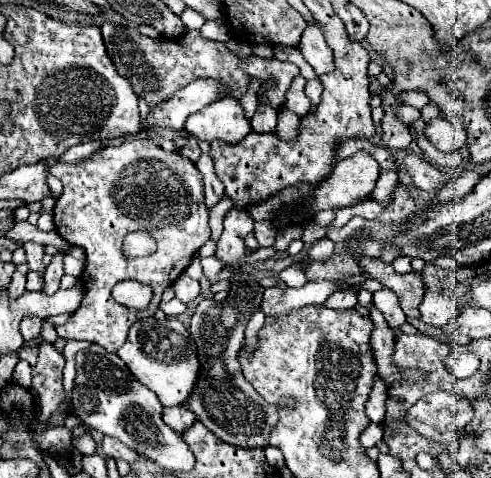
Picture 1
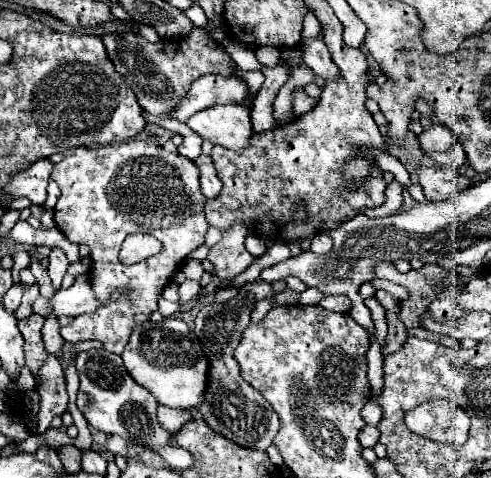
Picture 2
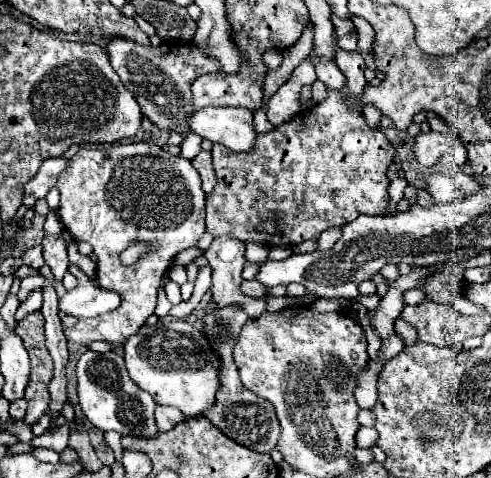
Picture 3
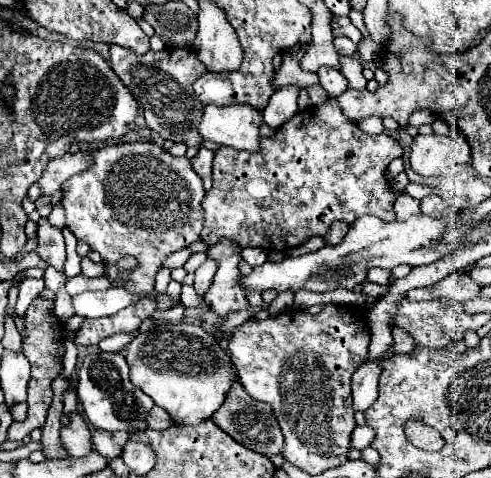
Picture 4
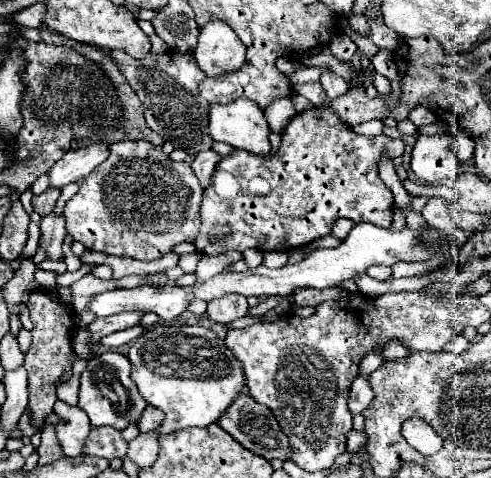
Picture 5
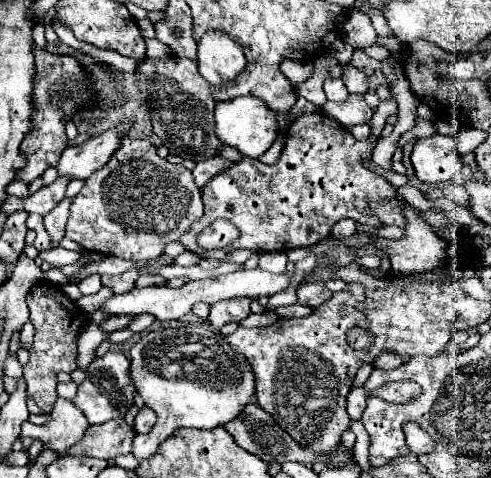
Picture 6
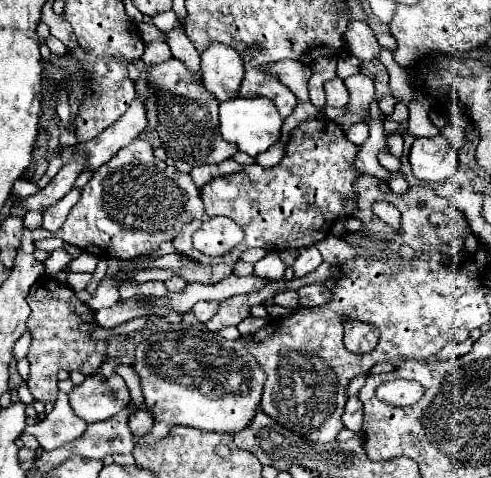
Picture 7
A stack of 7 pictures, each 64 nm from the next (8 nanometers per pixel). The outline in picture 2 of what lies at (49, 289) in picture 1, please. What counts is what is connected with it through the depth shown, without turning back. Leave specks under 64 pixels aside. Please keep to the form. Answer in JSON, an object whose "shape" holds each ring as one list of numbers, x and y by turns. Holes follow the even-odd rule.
{"shape":[[54,248,50,252,48,260,50,260,50,264,48,264,48,276,52,280,54,290,60,290,60,282,62,282,64,274,66,274,66,268,68,268,68,258,66,258,66,254,62,250]]}

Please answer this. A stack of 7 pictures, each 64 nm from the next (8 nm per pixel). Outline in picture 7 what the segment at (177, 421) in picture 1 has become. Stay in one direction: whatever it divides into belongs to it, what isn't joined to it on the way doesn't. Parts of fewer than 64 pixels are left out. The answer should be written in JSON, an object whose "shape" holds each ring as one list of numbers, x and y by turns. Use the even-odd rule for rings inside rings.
{"shape":[[146,408,134,412,130,416,130,426,132,426,132,434,138,438,138,436,144,436,150,432,152,428,152,412,148,412]]}

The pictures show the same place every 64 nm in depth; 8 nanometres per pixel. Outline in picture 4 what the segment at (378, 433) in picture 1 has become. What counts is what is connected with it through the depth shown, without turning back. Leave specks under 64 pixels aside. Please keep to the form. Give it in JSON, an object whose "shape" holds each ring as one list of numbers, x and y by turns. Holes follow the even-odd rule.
{"shape":[[358,426,352,432,352,448,358,448,358,450,368,448,374,442,374,436,376,436,376,432,370,426]]}

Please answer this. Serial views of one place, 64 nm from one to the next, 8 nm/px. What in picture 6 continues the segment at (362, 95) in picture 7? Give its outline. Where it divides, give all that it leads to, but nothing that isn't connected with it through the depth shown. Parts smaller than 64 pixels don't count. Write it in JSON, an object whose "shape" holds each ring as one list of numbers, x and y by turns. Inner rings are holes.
{"shape":[[350,64,342,66,342,80,344,80,344,84,346,84,346,88,350,92,356,92,356,94,366,94,368,92,368,78,366,78,366,74,356,70]]}

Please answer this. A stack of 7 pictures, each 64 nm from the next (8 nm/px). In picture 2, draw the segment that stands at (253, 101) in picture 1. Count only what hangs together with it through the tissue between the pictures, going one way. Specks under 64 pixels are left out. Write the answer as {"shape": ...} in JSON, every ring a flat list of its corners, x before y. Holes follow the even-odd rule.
{"shape":[[240,68,236,70,236,75,243,79,248,88,249,88,249,94,250,94,250,99,248,99,245,102,245,105,251,109,253,106,253,101,254,101,254,95,258,92,258,90,261,88,263,81,264,81,264,75,260,70,257,71,243,71]]}

